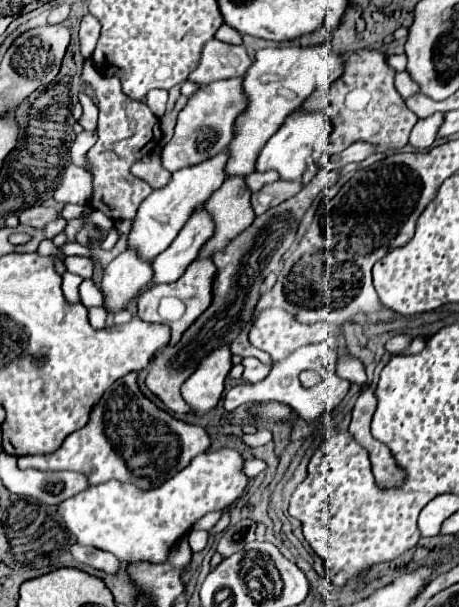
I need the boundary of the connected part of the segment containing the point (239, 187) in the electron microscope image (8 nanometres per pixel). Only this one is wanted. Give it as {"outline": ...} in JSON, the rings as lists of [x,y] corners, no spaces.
{"outline":[[[229,176],[223,186],[209,198],[207,210],[215,220],[215,236],[203,246],[199,258],[211,258],[213,252],[225,248],[239,232],[251,226],[253,210],[249,204],[249,188],[243,176]]]}

